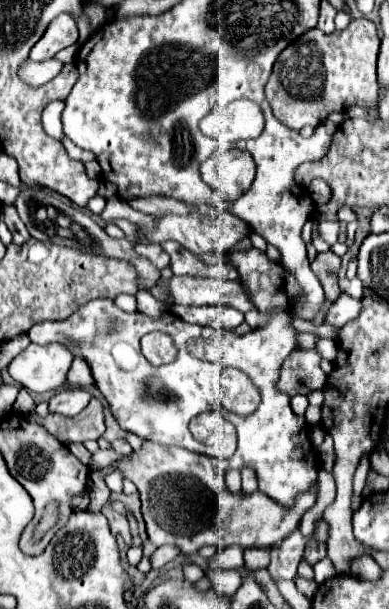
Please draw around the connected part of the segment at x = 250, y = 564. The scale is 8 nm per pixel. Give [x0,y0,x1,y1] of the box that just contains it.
[244,545,276,571]

